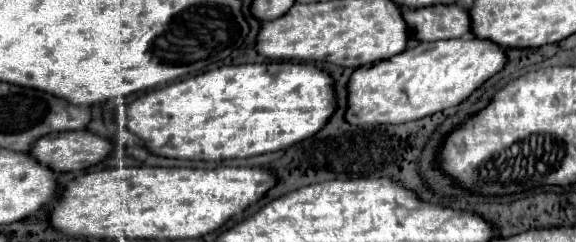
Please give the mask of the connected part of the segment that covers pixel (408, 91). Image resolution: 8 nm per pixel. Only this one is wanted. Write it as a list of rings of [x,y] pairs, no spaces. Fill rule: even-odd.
[[[456,38],[420,42],[388,60],[358,68],[348,84],[348,112],[350,124],[402,124],[424,118],[428,114],[458,106],[474,90],[478,90],[494,74],[508,64],[506,50],[490,40]]]

